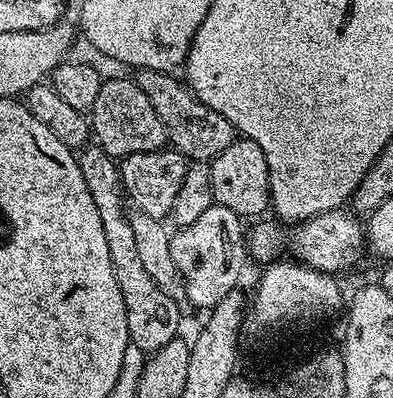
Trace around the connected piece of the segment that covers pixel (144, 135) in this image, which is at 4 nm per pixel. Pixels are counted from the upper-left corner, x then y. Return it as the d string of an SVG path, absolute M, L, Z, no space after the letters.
M130 77L110 78L101 84L97 101L89 111L89 121L94 141L110 158L122 160L133 156L133 152L157 152L168 145L165 124L157 116L149 96Z

